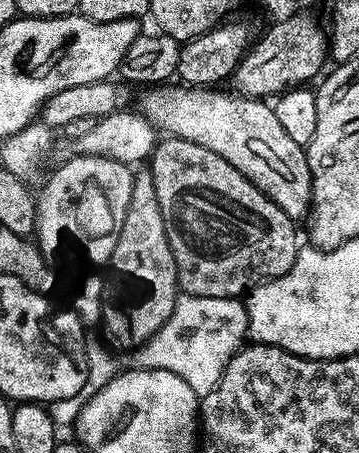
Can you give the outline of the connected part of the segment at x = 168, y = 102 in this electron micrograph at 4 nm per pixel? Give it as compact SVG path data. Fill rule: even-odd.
M148 86L140 96L138 111L158 130L165 128L165 133L177 136L190 142L198 142L198 146L206 146L206 150L214 150L218 158L226 158L234 170L241 172L247 180L270 202L274 202L293 222L300 222L307 217L312 207L312 175L308 165L308 153L305 145L294 142L290 134L278 122L278 114L274 114L272 104L262 100L251 100L248 96L233 94L231 91L213 90L211 87L194 88L191 86Z

